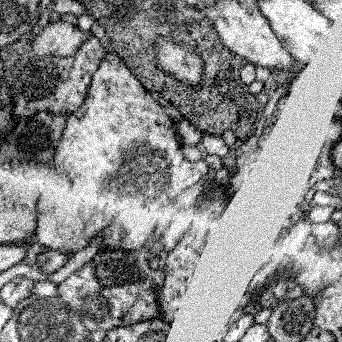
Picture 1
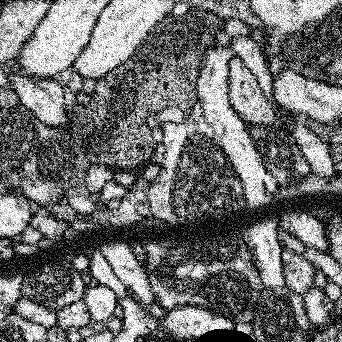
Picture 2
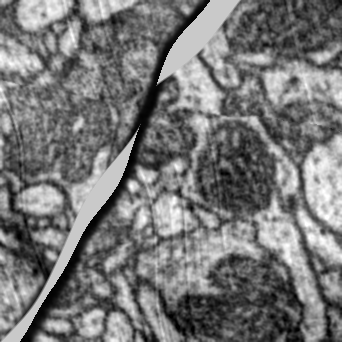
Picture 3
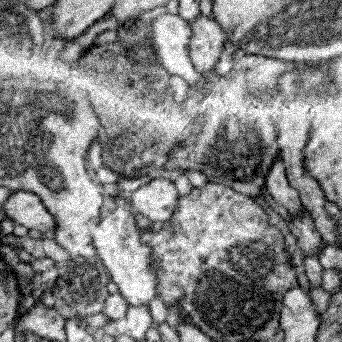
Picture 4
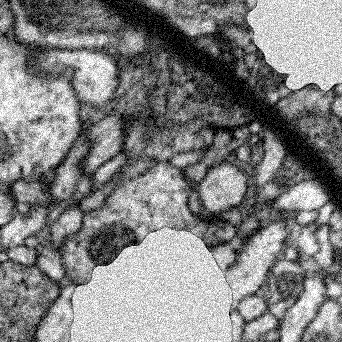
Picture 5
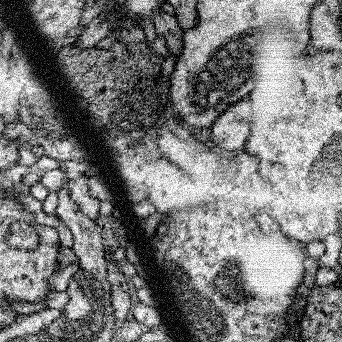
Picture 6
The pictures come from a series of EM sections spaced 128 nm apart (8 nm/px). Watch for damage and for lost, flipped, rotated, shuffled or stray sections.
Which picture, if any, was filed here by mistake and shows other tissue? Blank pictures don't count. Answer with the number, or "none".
none

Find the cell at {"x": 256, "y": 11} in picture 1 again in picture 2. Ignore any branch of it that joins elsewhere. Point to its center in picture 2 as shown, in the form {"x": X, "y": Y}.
{"x": 130, "y": 18}

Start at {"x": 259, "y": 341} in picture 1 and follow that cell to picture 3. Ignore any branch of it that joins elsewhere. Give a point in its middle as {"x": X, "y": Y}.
{"x": 119, "y": 330}

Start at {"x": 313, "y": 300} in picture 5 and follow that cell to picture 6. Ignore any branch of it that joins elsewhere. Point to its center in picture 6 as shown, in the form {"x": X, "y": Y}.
{"x": 89, "y": 248}

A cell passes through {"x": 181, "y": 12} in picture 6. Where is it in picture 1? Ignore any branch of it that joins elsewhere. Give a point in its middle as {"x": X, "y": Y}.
{"x": 54, "y": 84}

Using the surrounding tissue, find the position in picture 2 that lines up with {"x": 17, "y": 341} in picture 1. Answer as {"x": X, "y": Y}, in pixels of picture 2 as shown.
{"x": 294, "y": 341}

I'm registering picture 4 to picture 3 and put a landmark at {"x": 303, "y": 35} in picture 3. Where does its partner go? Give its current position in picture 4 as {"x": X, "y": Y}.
{"x": 328, "y": 25}

